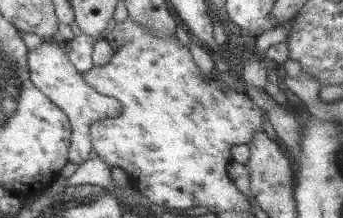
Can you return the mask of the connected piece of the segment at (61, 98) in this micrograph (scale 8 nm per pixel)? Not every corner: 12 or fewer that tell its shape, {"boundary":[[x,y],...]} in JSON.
{"boundary":[[47,40],[30,52],[33,83],[65,109],[74,127],[70,156],[85,164],[92,127],[122,116],[123,102],[98,92]]}

